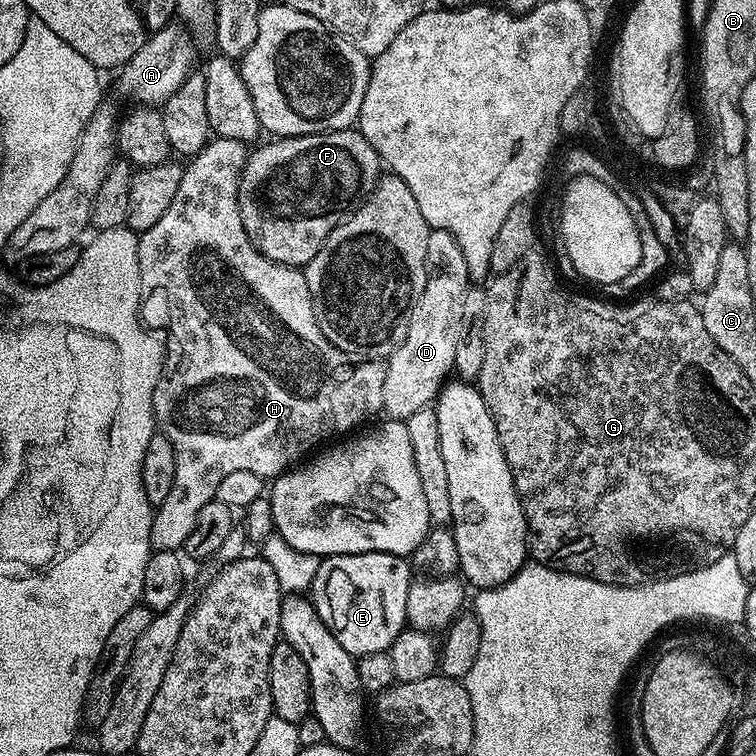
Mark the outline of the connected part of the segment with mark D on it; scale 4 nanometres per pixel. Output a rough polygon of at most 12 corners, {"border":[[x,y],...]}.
{"border":[[426,238],[426,286],[387,357],[383,411],[405,422],[453,371],[466,258]]}

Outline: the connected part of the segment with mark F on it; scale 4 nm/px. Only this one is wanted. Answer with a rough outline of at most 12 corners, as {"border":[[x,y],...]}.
{"border":[[355,127],[269,141],[242,226],[303,269],[375,190]]}

